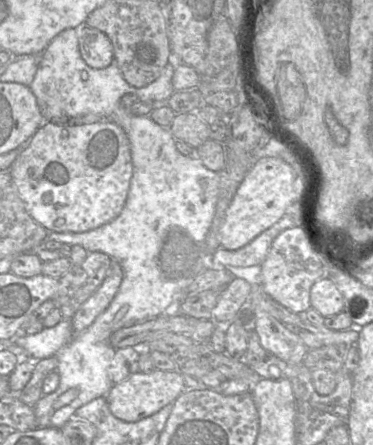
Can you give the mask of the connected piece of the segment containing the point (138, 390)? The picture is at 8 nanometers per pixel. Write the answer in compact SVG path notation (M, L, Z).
M154 369L149 373L137 372L114 384L106 400L111 413L124 422L133 423L149 417L174 401L186 390L183 375L179 371Z

